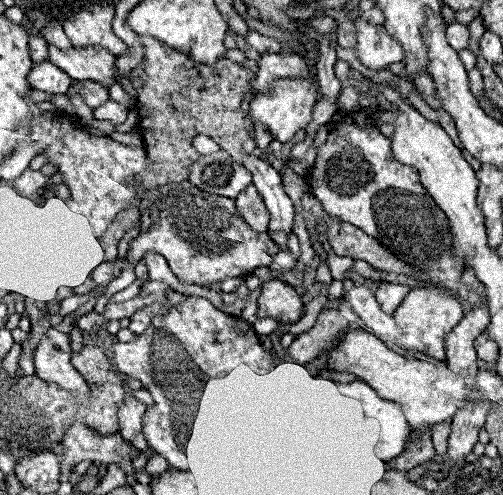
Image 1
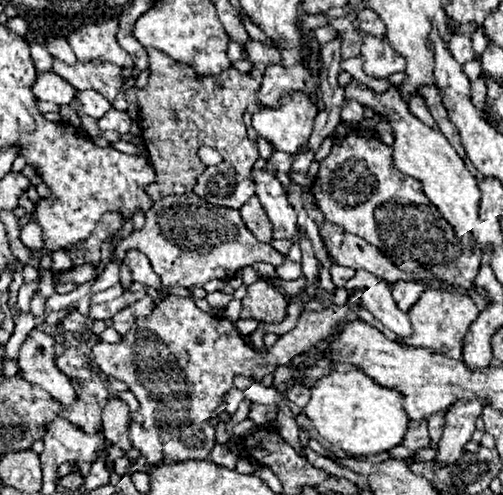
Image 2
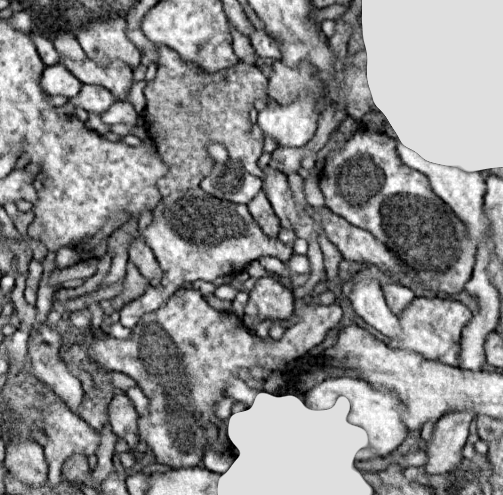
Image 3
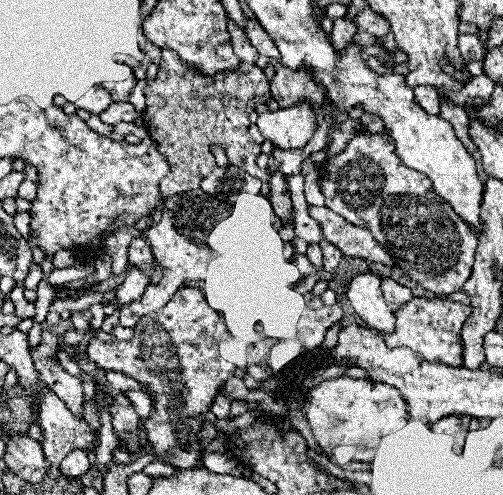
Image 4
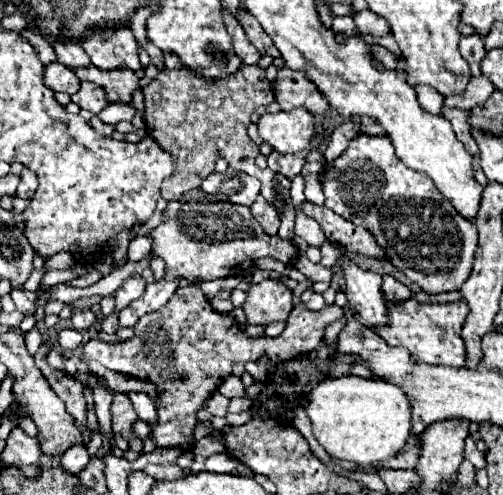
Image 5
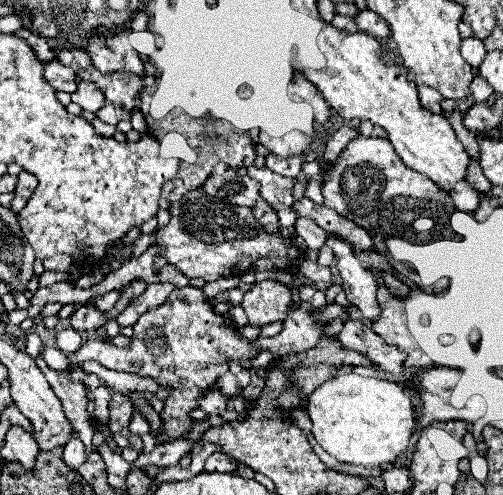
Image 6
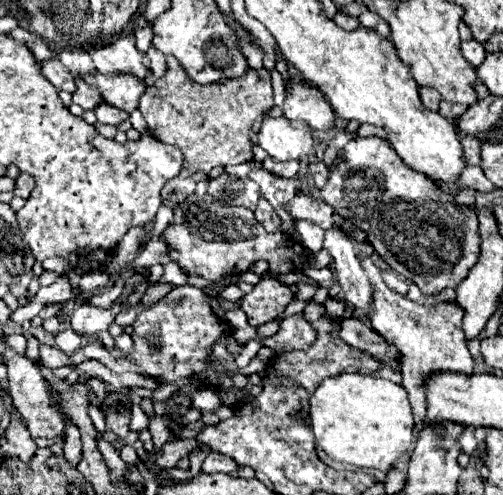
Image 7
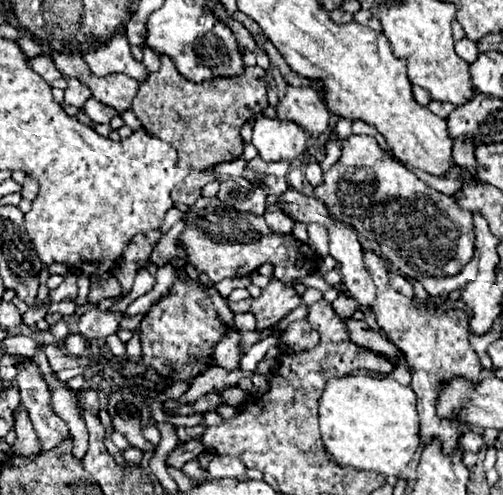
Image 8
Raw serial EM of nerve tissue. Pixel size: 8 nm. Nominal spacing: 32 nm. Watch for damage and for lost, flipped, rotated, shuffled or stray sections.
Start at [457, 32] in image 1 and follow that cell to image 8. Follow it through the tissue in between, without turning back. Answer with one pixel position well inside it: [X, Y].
[468, 50]

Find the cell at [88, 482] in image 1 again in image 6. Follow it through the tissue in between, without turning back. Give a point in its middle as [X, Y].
[74, 455]

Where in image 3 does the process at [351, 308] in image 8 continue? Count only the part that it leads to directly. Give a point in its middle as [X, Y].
[183, 357]

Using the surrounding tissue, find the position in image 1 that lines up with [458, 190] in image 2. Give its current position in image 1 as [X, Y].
[455, 179]

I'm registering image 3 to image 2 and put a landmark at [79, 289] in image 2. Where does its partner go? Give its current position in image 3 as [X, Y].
[86, 283]

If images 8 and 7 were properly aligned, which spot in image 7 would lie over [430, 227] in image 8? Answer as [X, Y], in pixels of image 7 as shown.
[438, 230]

